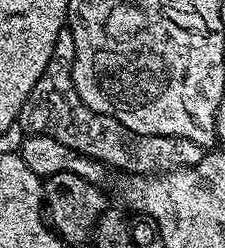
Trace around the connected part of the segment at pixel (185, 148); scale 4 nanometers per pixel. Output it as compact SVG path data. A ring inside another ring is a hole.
M64 26L61 34L57 34L57 42L53 46L53 54L49 58L49 63L45 65L45 71L41 73L41 78L33 86L25 106L21 110L18 123L23 124L24 133L32 136L48 136L57 138L65 146L69 146L73 151L78 152L80 156L87 156L91 160L97 160L108 169L116 168L122 174L133 176L153 176L160 172L172 172L178 168L188 168L197 162L205 154L205 149L197 146L197 142L189 142L189 138L177 138L176 136L154 136L153 134L137 134L121 122L117 122L113 116L97 114L81 102L77 90L73 86L73 58L75 57L75 43L70 28Z

